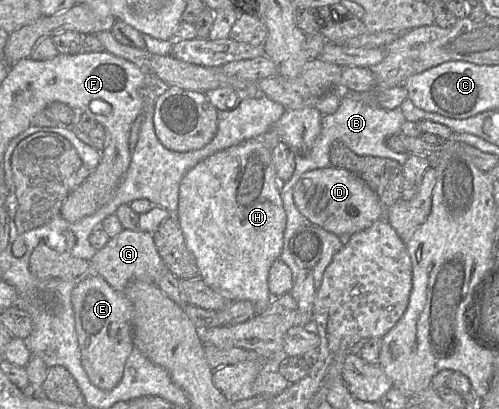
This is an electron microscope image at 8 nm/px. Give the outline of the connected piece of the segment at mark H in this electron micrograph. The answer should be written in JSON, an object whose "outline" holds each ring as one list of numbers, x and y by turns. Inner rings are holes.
{"outline":[[250,139,239,145,219,151,199,162,187,171,181,179,178,210,175,215,181,227,186,246,195,258,199,278,211,289,225,296,230,301,248,300,254,304,258,313,265,311,273,300,268,288,269,269,273,262,281,256,286,227,286,213,280,196,280,182,272,161,272,149,267,148,257,139]]}

